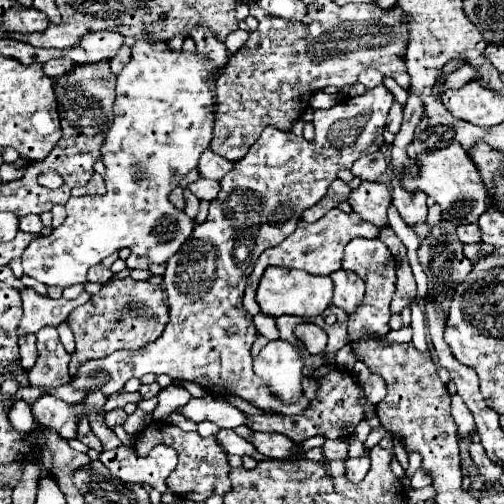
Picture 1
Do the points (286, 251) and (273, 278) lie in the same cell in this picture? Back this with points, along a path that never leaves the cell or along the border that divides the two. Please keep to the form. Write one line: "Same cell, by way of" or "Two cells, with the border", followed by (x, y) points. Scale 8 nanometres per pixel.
Two cells, with the border (260, 311), (260, 306), (256, 301), (256, 293), (265, 270), (269, 266), (284, 267)

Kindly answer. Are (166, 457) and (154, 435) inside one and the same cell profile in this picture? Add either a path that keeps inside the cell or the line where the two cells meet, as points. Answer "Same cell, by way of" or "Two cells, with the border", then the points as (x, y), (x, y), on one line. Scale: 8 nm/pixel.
Two cells, with the border (143, 456), (149, 455), (151, 450), (160, 444), (174, 448), (178, 456), (177, 467), (168, 477)

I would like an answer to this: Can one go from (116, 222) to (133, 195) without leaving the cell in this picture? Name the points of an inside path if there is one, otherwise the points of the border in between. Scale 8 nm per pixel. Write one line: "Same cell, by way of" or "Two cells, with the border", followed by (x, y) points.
Same cell, by way of (130, 212)

